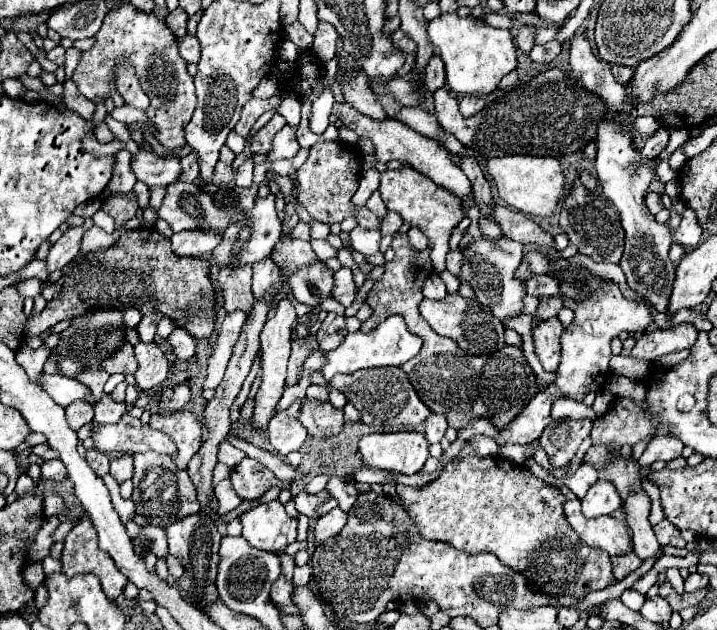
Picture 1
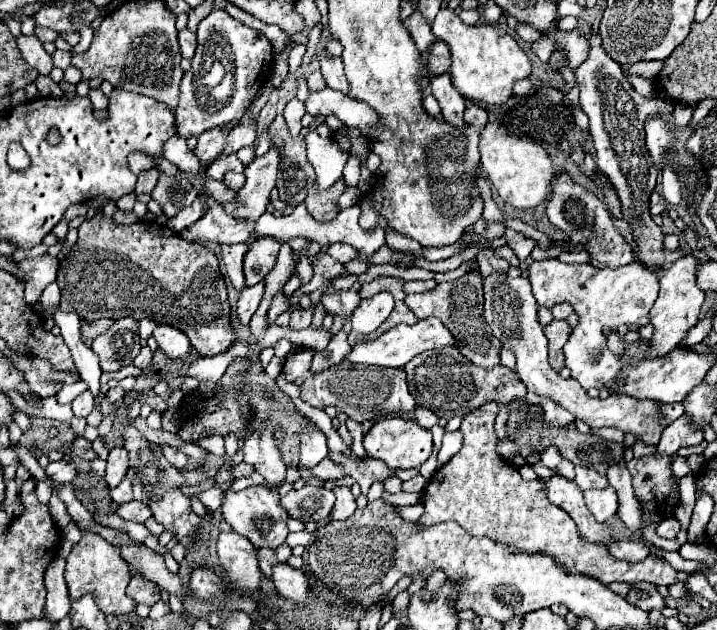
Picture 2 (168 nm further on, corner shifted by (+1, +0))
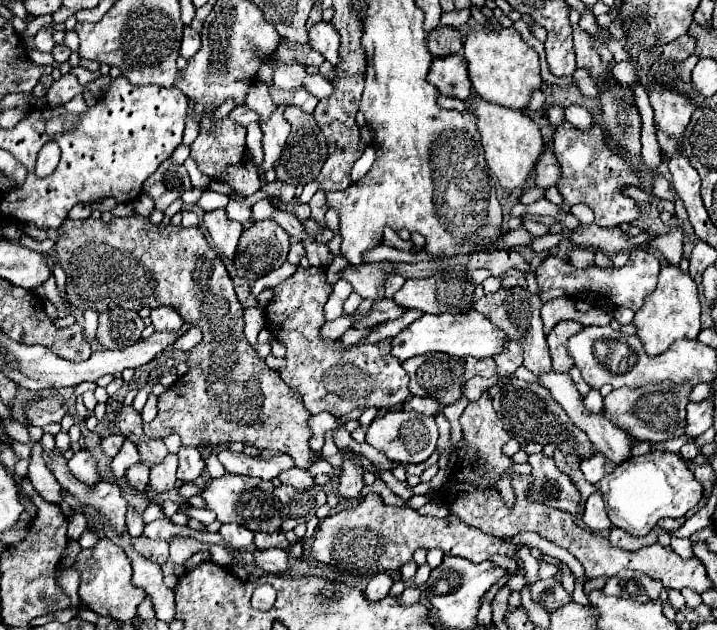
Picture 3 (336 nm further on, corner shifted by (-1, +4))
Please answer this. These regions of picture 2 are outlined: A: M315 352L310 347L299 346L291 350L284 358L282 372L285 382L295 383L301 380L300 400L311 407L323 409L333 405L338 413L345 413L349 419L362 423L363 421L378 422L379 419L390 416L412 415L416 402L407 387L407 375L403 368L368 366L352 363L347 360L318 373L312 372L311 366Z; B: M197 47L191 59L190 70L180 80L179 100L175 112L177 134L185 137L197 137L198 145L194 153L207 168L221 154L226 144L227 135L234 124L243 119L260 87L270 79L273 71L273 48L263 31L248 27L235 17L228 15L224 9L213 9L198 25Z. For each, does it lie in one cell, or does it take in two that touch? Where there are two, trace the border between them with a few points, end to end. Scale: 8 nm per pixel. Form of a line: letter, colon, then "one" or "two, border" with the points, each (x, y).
A: one
B: two, border (234, 123), (231, 121), (227, 124), (212, 126), (197, 137)

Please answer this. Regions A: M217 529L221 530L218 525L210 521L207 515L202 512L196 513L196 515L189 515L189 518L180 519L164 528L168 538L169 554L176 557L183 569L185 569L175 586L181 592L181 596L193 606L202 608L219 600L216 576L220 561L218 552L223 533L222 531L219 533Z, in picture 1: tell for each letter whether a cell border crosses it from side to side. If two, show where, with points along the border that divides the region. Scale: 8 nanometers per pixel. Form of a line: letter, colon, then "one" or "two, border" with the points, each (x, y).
A: one

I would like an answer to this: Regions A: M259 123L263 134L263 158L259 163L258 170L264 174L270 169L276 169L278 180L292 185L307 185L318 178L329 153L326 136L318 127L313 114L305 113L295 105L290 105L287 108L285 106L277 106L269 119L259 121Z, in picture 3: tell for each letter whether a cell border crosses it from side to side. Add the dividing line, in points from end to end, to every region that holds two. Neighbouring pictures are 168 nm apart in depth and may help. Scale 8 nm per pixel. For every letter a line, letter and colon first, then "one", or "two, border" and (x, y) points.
A: two, border (285, 108), (282, 115), (290, 130), (275, 162), (275, 168)

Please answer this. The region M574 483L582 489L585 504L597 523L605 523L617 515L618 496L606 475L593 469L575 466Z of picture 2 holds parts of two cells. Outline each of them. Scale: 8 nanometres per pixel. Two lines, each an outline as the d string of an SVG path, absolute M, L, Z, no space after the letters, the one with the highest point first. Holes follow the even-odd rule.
M575 466L574 483L582 489L582 492L591 489L605 489L606 487L609 487L609 481L606 475L581 466Z
M612 486L583 491L583 496L587 509L597 523L605 523L617 515L618 496Z

